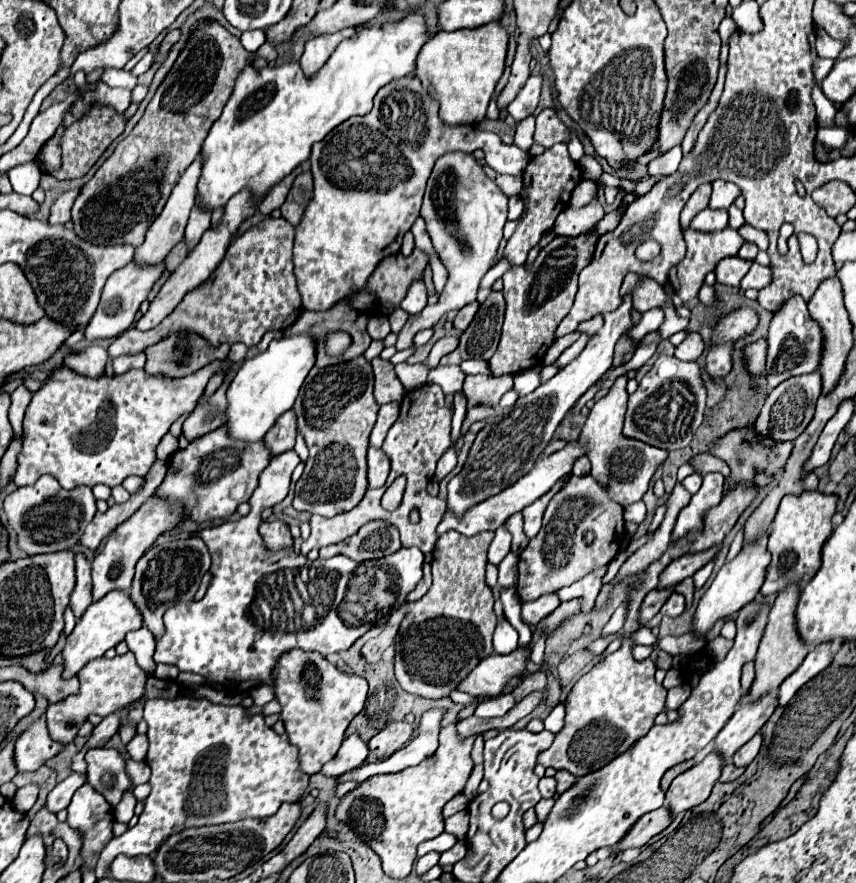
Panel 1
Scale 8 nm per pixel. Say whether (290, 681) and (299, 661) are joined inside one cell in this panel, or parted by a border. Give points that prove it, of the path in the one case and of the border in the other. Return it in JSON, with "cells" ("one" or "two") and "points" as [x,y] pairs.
{"cells":"one","points":[[297,671]]}

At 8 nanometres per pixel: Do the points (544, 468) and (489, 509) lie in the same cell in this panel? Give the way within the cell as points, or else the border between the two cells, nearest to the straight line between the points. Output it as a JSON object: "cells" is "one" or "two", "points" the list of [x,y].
{"cells":"one","points":[[515,493]]}

